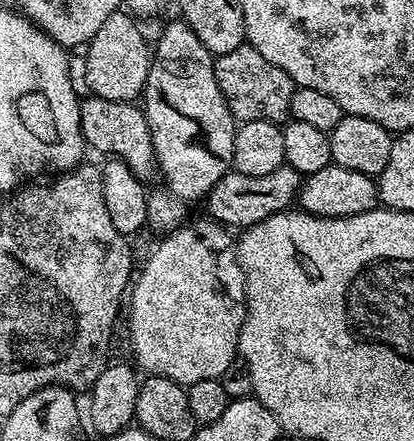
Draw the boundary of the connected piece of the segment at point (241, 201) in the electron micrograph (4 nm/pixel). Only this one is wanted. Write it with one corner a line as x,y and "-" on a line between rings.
285,163
278,170
270,170
270,174
242,174
230,170
208,191
206,205
208,204
209,213
207,212
207,215
215,223
227,226
229,229
249,228
274,214
289,211
297,203
301,183
300,172

